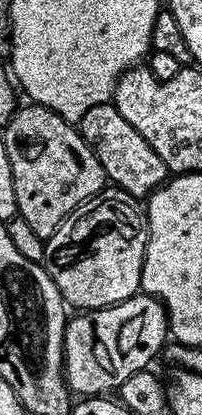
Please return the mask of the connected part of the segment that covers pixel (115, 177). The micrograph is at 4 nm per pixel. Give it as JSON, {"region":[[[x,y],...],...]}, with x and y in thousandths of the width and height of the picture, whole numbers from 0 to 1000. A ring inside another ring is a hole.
{"region":[[[564,251],[441,258],[421,277],[381,294],[391,323],[411,342],[480,373],[510,405],[510,424],[564,453],[614,455],[649,480],[723,480],[827,443],[837,410],[822,393],[678,325],[678,306],[653,306],[624,287],[599,287],[599,267],[569,263]]]}

